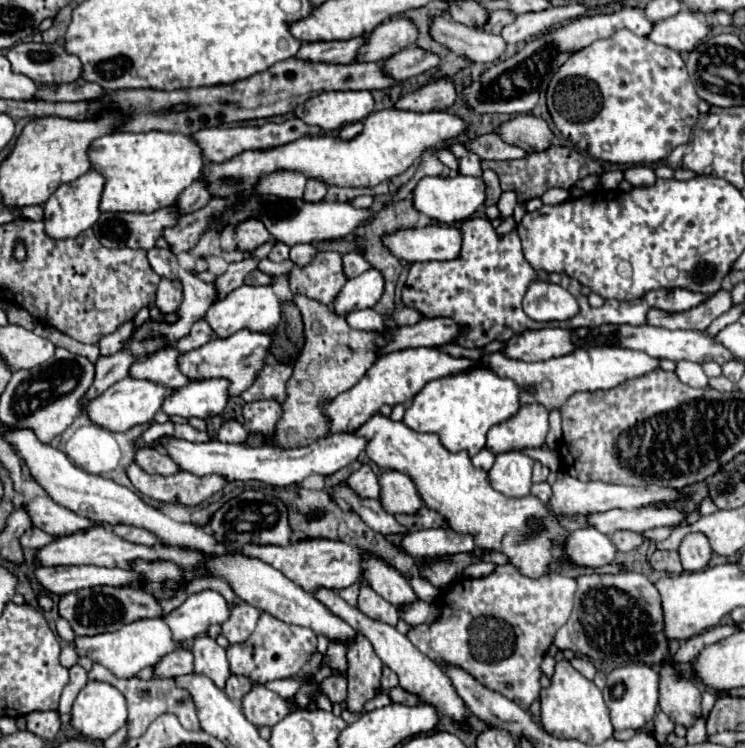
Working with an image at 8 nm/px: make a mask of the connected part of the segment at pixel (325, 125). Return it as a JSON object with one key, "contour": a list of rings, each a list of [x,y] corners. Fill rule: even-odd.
{"contour":[[[367,90],[357,92],[323,92],[303,102],[295,114],[305,124],[323,130],[339,130],[345,124],[359,122],[373,112],[373,96]]]}

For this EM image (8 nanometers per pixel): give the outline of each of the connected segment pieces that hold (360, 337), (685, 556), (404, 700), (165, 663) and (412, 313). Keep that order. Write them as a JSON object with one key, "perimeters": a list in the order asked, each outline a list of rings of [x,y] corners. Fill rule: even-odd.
{"perimeters":[[[[295,296],[293,302],[299,306],[305,324],[305,344],[301,354],[293,364],[293,374],[287,382],[287,398],[281,404],[283,412],[277,422],[275,432],[265,438],[261,434],[249,434],[243,446],[275,446],[275,448],[301,448],[309,446],[315,440],[329,436],[331,420],[327,420],[323,406],[341,392],[353,388],[363,374],[373,366],[377,354],[375,346],[383,346],[385,340],[381,332],[365,332],[351,328],[345,318],[339,318],[331,312],[329,306],[309,300],[305,296]]],[[[687,534],[679,546],[679,558],[683,564],[683,570],[697,572],[707,568],[711,558],[711,546],[705,534]]],[[[399,686],[389,690],[389,698],[391,698],[391,702],[399,702],[399,704],[407,704],[407,706],[419,706],[421,704],[421,700],[417,696],[409,694],[407,690],[403,690]]],[[[179,650],[171,652],[171,656],[165,656],[157,666],[155,666],[154,677],[169,678],[186,675],[194,672],[194,658],[189,650]]],[[[399,308],[393,312],[391,318],[397,326],[411,326],[411,324],[417,324],[421,320],[421,314],[413,308]]]]}

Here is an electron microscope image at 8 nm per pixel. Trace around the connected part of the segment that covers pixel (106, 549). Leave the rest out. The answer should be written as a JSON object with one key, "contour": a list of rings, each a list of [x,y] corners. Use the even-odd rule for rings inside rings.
{"contour":[[[95,526],[89,528],[87,532],[79,532],[79,536],[61,536],[57,540],[53,540],[51,544],[37,548],[35,550],[35,560],[41,566],[69,566],[69,564],[93,564],[93,566],[105,566],[105,568],[129,568],[129,564],[137,558],[143,560],[173,560],[177,562],[181,568],[189,568],[189,566],[199,566],[205,556],[197,550],[185,550],[185,548],[175,548],[175,546],[139,546],[139,544],[131,544],[119,536],[113,534],[111,528],[107,526]]]}

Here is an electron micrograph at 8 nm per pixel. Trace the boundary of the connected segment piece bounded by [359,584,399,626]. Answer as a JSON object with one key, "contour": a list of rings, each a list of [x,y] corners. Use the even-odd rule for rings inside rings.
{"contour":[[[369,584],[361,586],[361,594],[359,594],[359,610],[379,622],[385,622],[389,626],[397,626],[399,622],[399,612],[393,604],[389,604],[387,600],[383,600],[377,592],[373,592],[373,588]]]}

